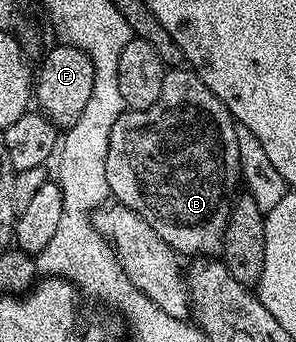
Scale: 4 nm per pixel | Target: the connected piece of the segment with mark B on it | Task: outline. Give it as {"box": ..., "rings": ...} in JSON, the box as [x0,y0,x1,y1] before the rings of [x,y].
{"box":[106,70,240,256],"rings":[[[167,70],[160,101],[147,111],[123,111],[112,125],[106,176],[111,196],[144,217],[179,256],[217,256],[240,187],[236,120],[195,71]]]}

